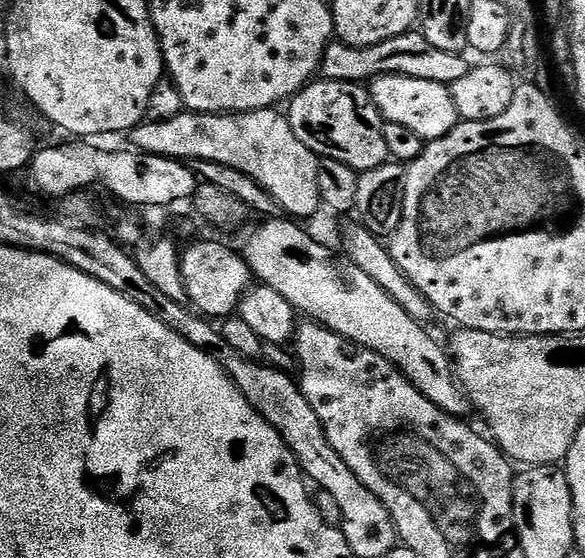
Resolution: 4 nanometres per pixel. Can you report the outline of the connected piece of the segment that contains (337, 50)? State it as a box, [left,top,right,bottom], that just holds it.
[322,30,470,86]

